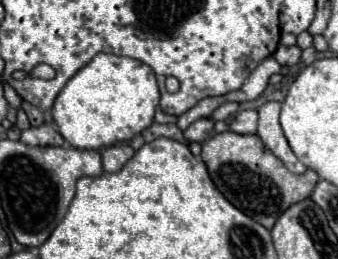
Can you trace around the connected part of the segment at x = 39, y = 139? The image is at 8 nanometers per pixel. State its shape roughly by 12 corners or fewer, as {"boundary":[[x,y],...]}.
{"boundary":[[50,124],[24,130],[28,146],[64,146],[64,138]]}

